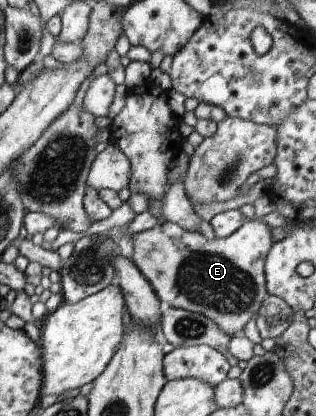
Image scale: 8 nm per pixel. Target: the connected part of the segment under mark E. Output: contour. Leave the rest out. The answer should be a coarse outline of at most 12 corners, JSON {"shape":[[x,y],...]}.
{"shape":[[260,219],[133,235],[160,302],[242,334],[269,296]]}

